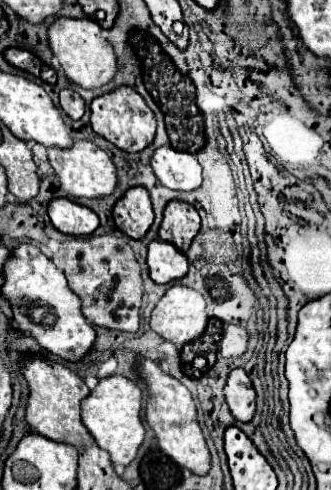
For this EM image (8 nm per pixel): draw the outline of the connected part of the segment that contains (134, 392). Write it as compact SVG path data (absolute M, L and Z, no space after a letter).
M120 374L102 378L96 390L92 390L90 396L82 400L82 422L90 430L98 446L110 454L112 464L128 466L136 458L136 452L146 436L146 428L142 426L140 420L140 408L142 408L142 388L134 380Z

